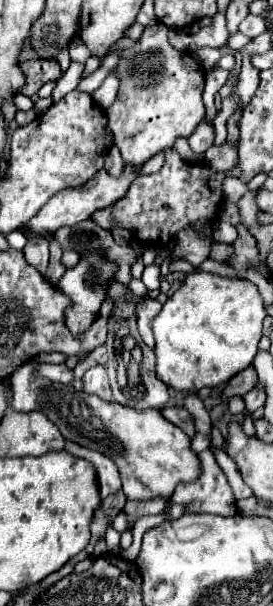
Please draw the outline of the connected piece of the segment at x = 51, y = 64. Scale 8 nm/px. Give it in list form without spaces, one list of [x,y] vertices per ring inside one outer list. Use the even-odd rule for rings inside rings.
[[[31,59],[31,61],[21,61],[19,63],[23,75],[25,75],[25,85],[23,85],[23,95],[33,95],[41,89],[43,83],[47,81],[57,81],[61,79],[61,69],[55,59]]]

